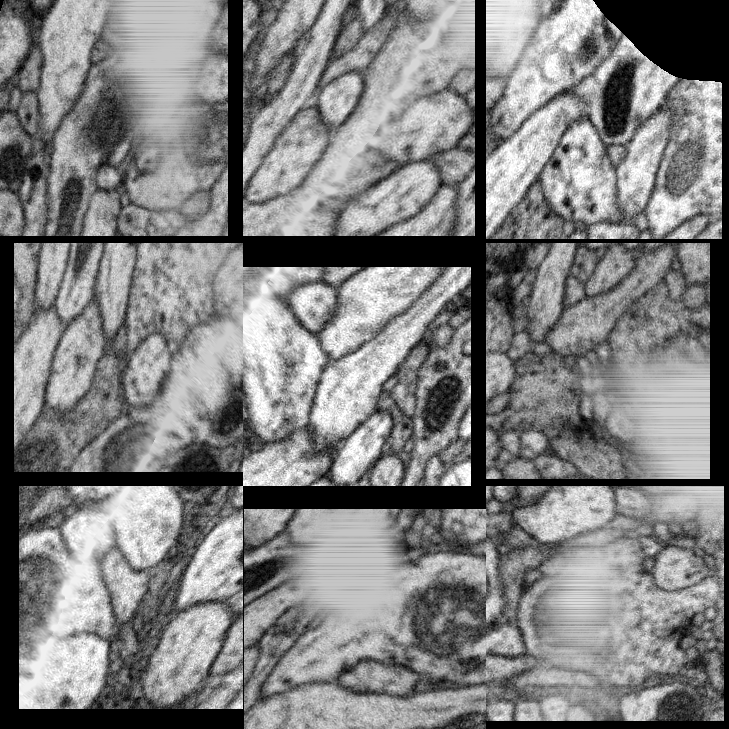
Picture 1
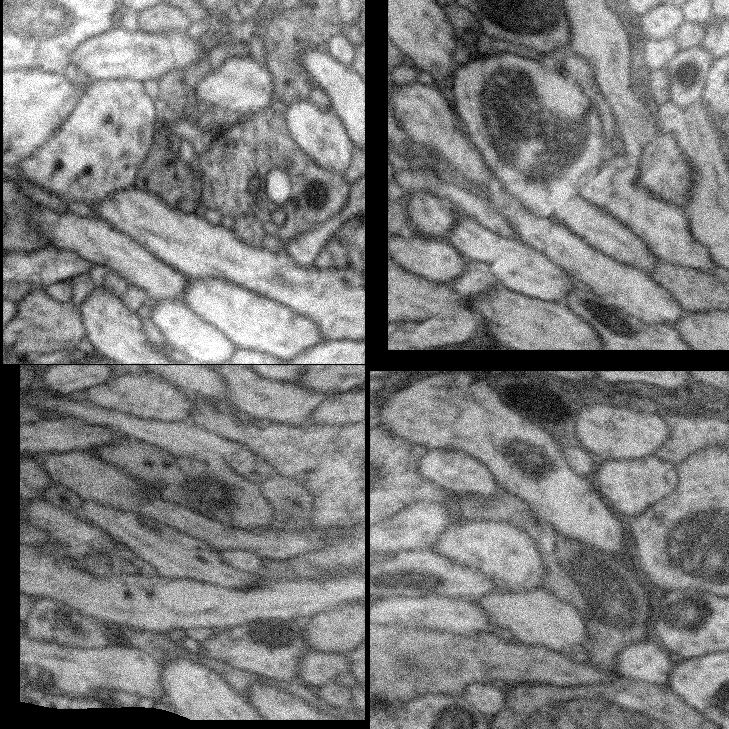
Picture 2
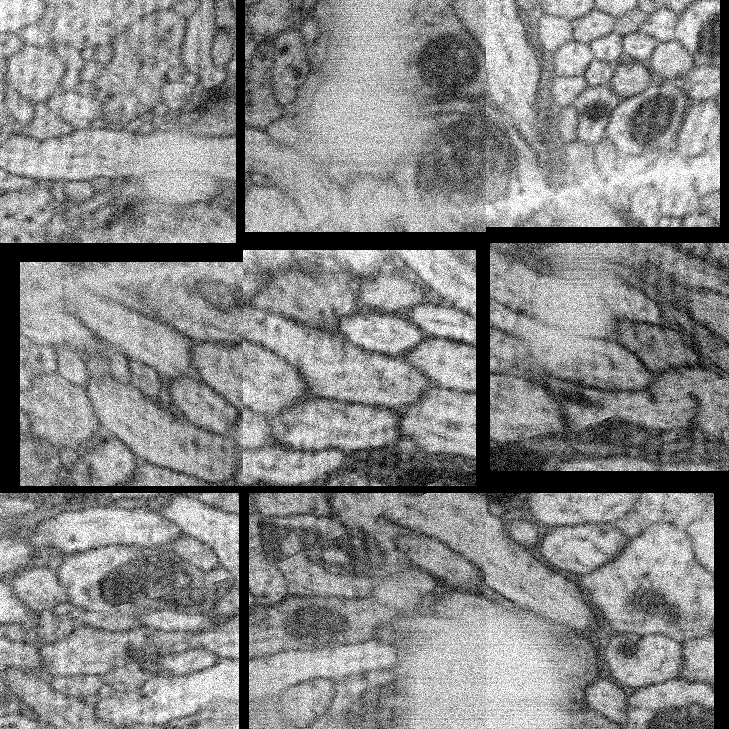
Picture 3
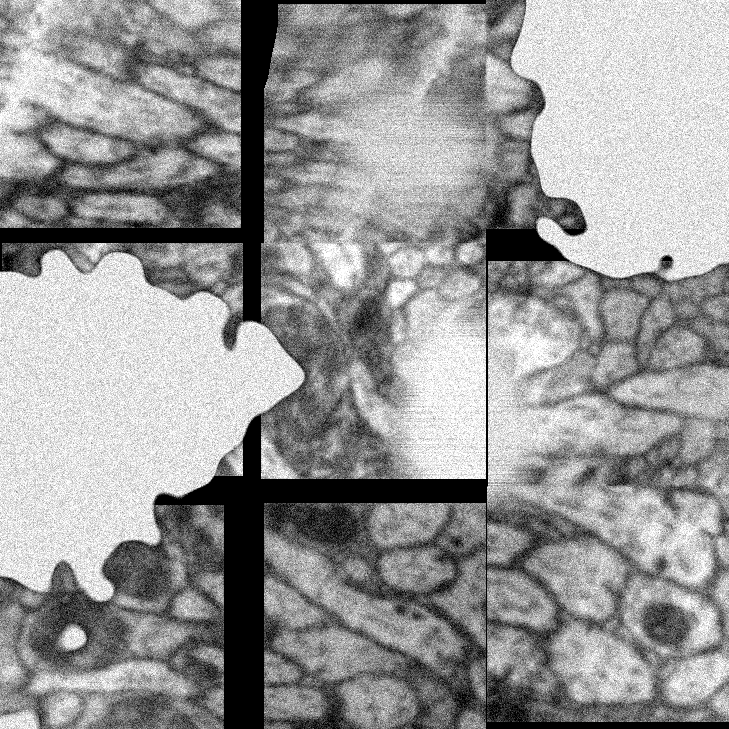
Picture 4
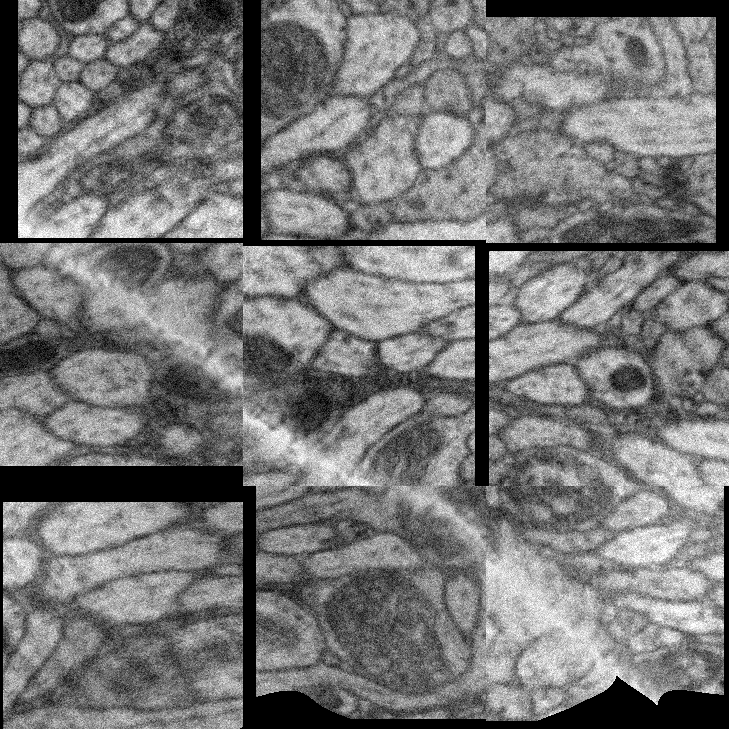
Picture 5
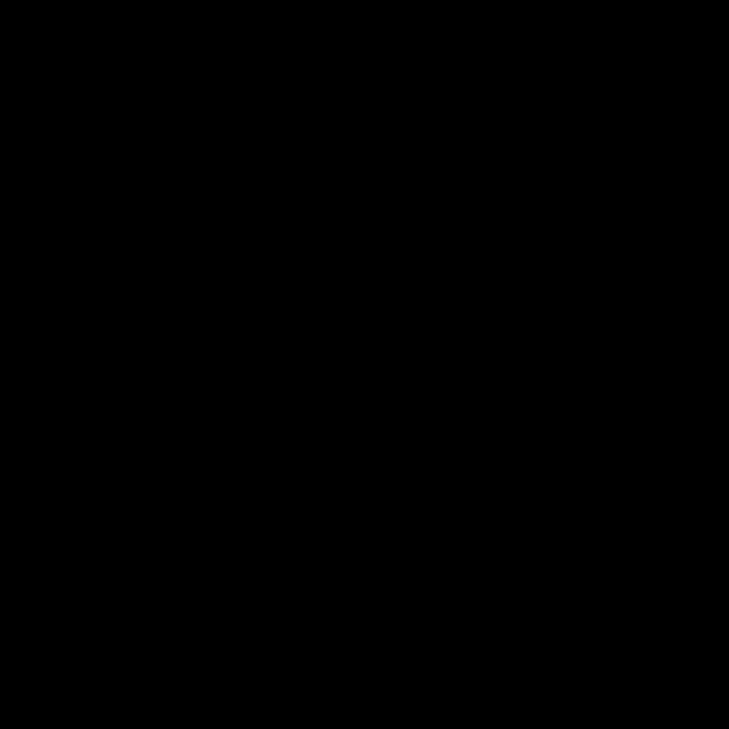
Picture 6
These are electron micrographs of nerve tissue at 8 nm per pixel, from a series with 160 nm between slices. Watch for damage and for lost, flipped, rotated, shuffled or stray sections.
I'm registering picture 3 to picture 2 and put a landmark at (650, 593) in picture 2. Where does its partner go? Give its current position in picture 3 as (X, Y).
(592, 632)

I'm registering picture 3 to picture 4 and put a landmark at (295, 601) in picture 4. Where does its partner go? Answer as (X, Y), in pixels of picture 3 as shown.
(481, 571)

